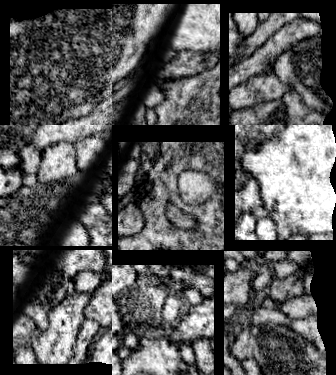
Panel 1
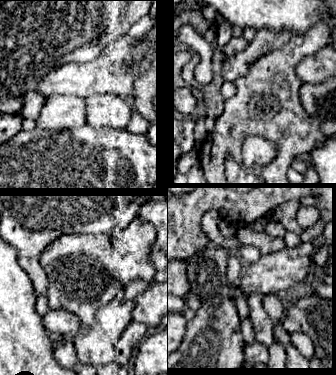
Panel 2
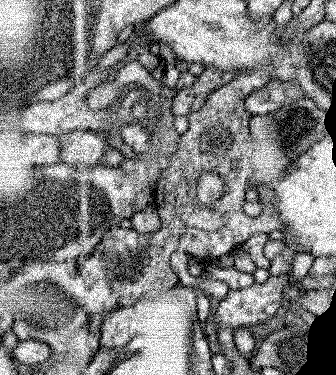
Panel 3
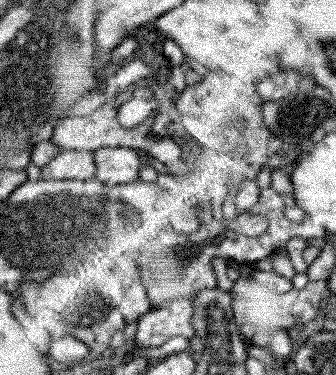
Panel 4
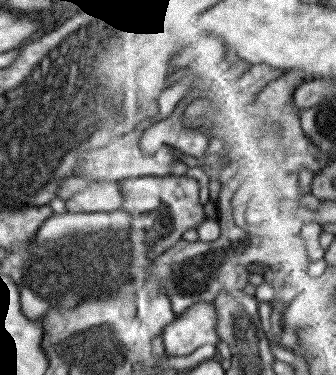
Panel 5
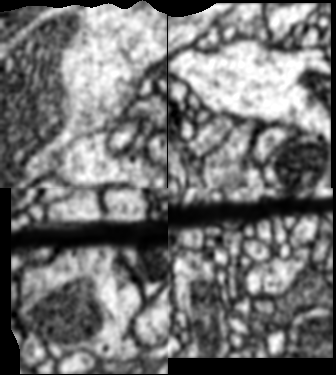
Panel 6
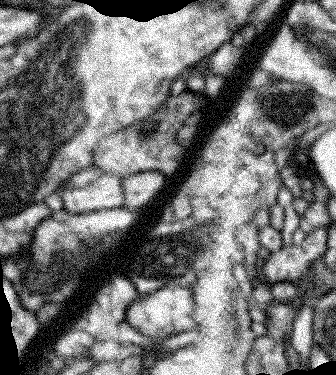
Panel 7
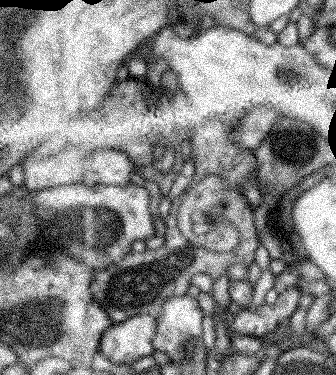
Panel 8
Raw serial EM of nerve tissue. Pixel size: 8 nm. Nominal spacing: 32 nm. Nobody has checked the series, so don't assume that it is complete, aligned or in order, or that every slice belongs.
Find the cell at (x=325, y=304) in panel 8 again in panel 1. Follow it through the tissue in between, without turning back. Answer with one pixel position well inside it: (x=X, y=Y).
(x=300, y=255)

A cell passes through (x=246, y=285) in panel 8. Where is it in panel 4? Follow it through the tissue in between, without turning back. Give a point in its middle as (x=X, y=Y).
(x=277, y=284)

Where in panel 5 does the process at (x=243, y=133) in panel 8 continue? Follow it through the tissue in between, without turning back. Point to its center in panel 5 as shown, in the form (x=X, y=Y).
(x=314, y=91)

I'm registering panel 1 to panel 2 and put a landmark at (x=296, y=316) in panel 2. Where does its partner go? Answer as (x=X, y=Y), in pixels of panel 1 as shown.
(x=243, y=342)

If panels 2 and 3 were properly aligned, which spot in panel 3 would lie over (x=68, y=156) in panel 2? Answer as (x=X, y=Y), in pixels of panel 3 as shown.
(x=41, y=193)

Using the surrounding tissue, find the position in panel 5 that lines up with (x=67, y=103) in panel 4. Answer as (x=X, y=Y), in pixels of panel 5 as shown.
(x=86, y=135)

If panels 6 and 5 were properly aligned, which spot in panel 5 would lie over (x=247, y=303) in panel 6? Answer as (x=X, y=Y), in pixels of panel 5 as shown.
(x=290, y=331)

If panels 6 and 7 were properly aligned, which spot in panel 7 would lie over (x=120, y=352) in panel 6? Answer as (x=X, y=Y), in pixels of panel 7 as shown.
(x=114, y=336)

